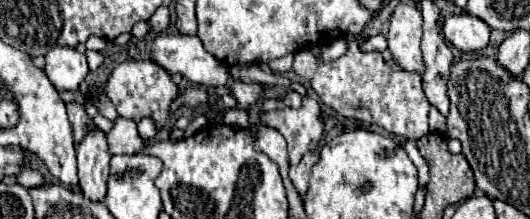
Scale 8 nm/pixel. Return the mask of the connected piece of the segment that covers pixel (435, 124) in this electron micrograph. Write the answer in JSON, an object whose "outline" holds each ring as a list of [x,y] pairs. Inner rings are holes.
{"outline":[[[431,106],[431,110],[429,110],[429,130],[437,132],[437,134],[445,134],[445,130],[447,130],[445,118],[441,116],[441,112],[435,106]]]}

